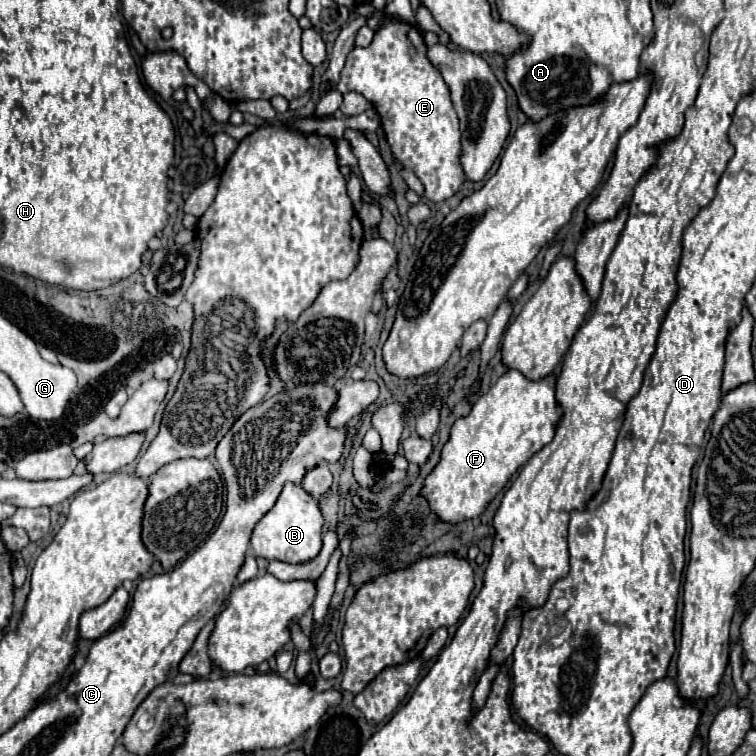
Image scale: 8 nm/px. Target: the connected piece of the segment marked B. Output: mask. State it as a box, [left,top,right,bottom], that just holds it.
[252,482,324,564]

